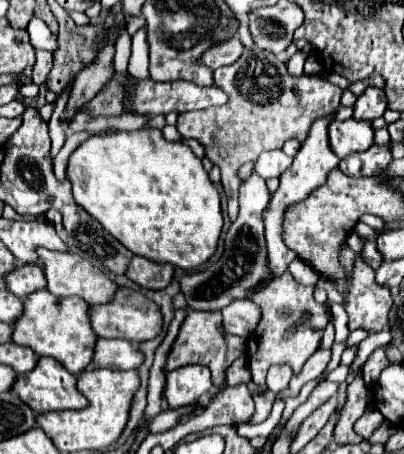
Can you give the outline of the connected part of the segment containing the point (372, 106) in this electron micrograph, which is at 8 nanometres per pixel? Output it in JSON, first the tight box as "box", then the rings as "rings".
{"box":[353,87,387,119],"rings":[[[367,87],[363,91],[363,95],[357,97],[355,105],[353,105],[353,119],[375,119],[381,117],[383,111],[387,109],[387,97],[381,89],[377,87]]]}

